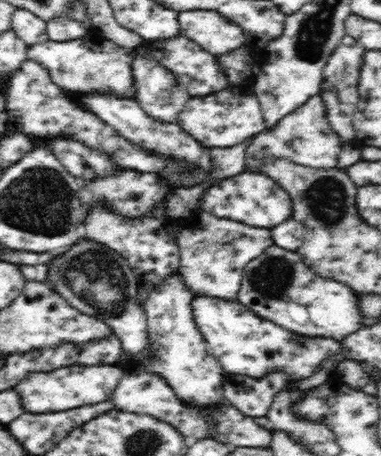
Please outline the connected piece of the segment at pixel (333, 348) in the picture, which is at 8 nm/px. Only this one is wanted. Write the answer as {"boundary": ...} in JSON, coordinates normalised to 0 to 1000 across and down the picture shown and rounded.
{"boundary":[[[509,649],[501,675],[509,706],[535,737],[549,770],[593,820],[685,829],[711,816],[745,816],[759,840],[777,838],[822,825],[848,789],[898,772],[890,748],[782,735],[706,702],[685,700],[625,658]]]}

